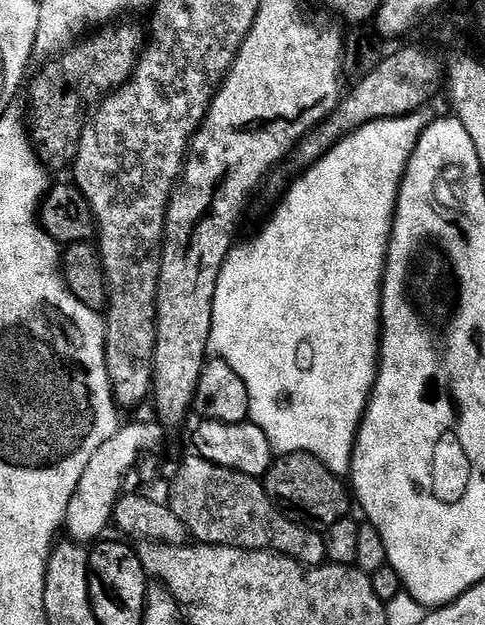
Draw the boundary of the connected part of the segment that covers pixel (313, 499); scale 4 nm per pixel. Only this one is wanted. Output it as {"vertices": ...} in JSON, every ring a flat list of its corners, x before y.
{"vertices":[[297,451,293,455,274,458,272,467,263,476,263,482,271,502,296,523,304,523,314,529,328,529,350,514,351,495,346,484,344,487,338,475,331,473,331,469,313,455]]}

